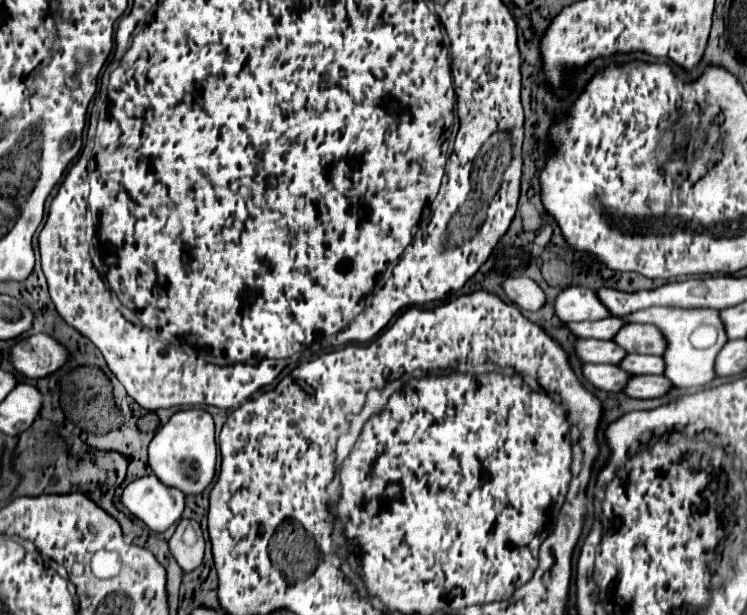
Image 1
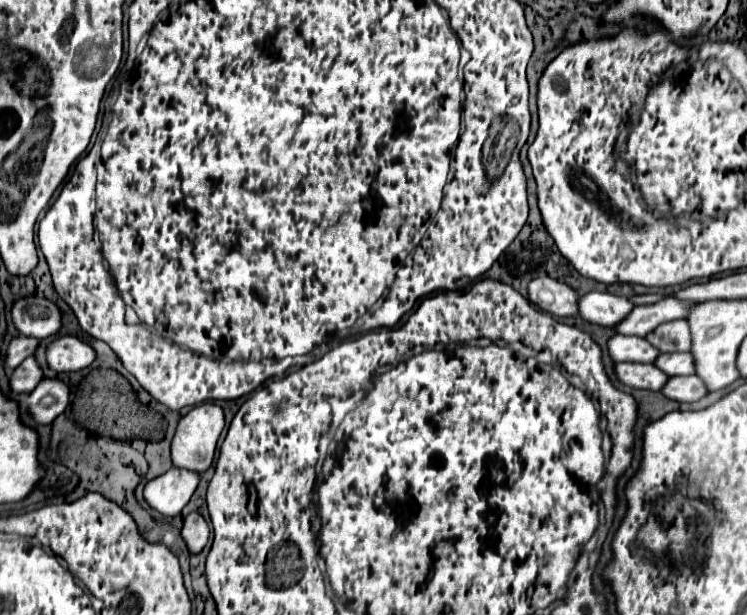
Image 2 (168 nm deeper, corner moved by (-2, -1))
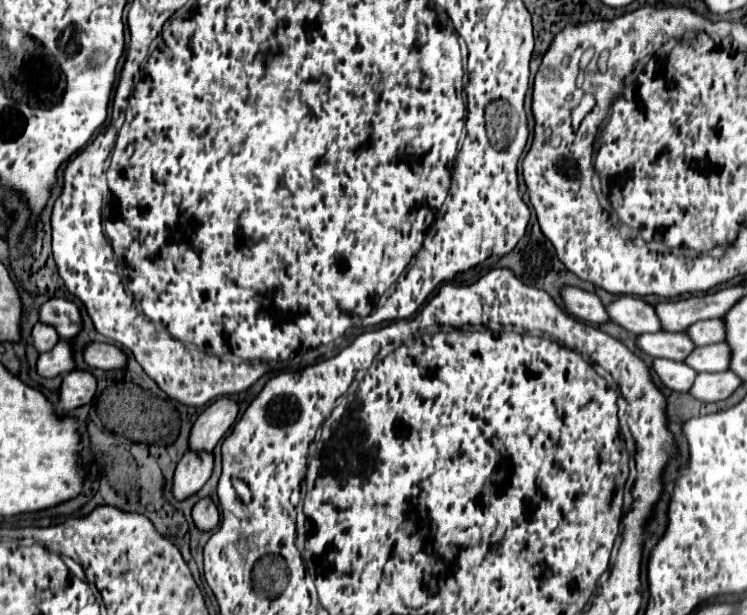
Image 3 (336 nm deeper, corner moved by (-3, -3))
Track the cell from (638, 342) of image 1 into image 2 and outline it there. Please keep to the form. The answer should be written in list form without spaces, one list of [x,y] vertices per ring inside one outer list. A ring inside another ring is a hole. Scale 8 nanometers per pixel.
[[[669,321],[659,325],[653,333],[647,335],[647,339],[663,353],[675,353],[675,351],[689,351],[691,349],[691,331],[687,321]]]

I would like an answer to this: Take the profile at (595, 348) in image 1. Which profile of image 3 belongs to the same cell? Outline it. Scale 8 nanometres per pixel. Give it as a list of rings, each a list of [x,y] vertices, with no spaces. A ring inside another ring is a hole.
[[[684,331],[680,333],[644,333],[636,337],[636,347],[650,355],[650,357],[660,357],[660,359],[676,359],[682,361],[686,355],[694,349],[692,341]]]

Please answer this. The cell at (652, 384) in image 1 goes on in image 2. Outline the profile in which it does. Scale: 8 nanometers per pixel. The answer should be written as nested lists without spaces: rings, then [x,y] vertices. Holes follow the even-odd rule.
[[[689,375],[689,377],[671,377],[671,381],[667,381],[667,385],[663,387],[661,393],[675,401],[693,403],[693,401],[703,399],[709,391],[697,375]]]

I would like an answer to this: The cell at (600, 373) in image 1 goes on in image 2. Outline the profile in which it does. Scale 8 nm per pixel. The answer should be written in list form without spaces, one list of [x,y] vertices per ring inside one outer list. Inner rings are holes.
[[[617,363],[615,373],[625,385],[635,389],[661,391],[669,381],[667,373],[657,369],[653,363]]]

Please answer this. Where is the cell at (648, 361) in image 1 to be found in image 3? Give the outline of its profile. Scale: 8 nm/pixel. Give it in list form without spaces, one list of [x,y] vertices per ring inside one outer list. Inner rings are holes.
[[[714,343],[706,347],[696,347],[688,359],[684,359],[688,367],[692,367],[698,373],[716,373],[716,371],[726,371],[730,363],[730,351],[726,343]]]

